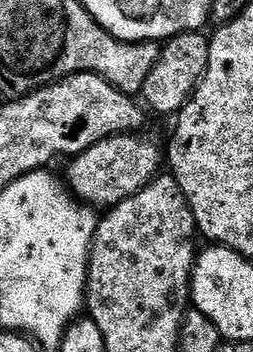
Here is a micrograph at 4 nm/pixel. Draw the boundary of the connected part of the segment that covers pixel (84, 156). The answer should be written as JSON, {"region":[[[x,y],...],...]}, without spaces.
{"region":[[[137,134],[108,136],[106,140],[100,140],[95,146],[72,157],[68,161],[68,191],[86,205],[108,210],[146,188],[162,171],[163,152],[162,149],[160,152],[151,141],[140,140],[139,137]]]}

